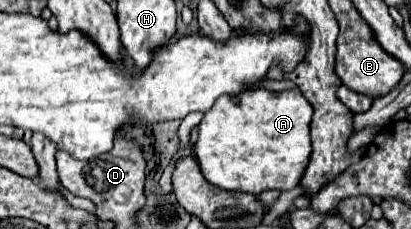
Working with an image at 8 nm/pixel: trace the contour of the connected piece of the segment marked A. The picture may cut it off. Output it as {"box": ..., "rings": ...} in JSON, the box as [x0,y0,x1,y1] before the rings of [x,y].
{"box":[193,88,313,194],"rings":[[[257,88],[241,96],[239,104],[229,102],[229,98],[219,98],[213,104],[213,110],[209,110],[197,126],[199,136],[193,150],[201,174],[207,182],[223,190],[239,190],[249,194],[259,194],[265,190],[293,190],[299,184],[301,174],[305,172],[305,162],[309,160],[311,116],[313,106],[299,94],[297,88],[287,92],[271,92]]]}

